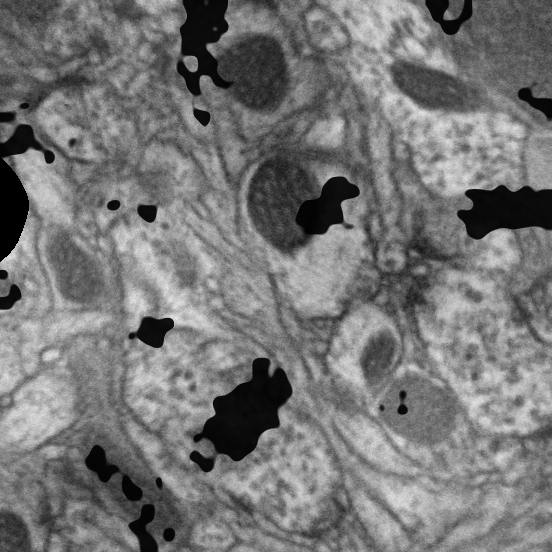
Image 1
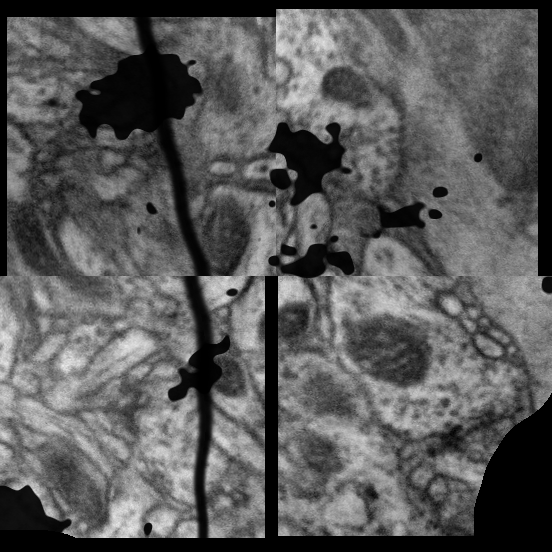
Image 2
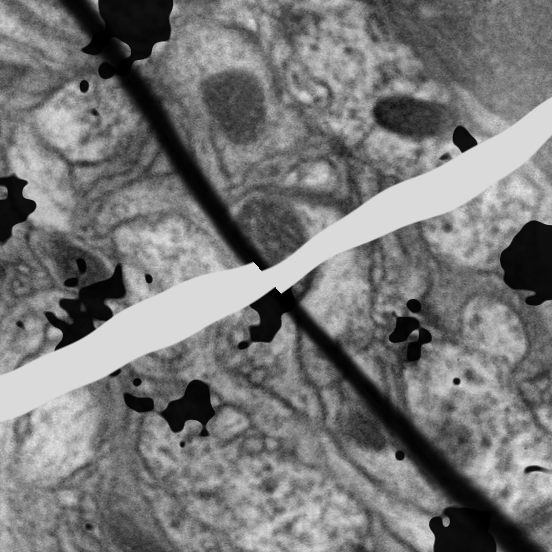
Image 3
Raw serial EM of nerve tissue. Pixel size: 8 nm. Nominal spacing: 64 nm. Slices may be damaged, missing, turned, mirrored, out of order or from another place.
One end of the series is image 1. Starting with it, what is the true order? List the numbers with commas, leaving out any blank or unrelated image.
1, 3, 2

